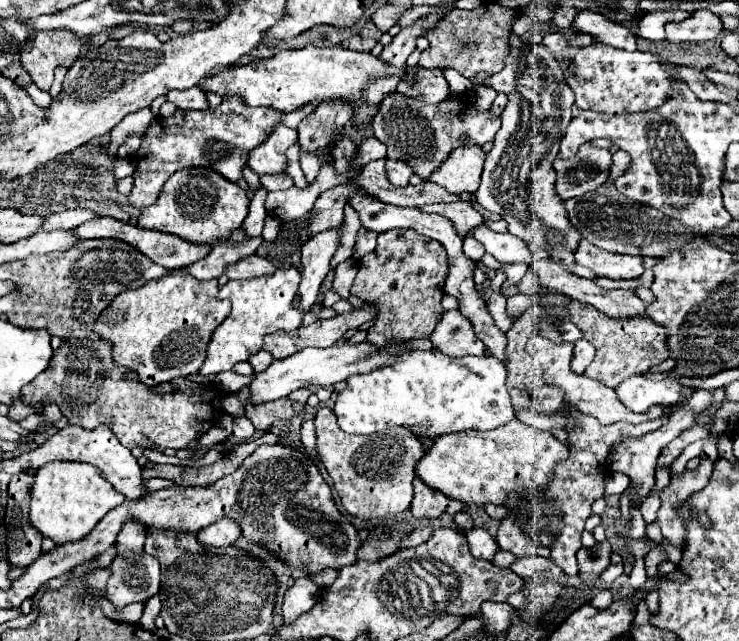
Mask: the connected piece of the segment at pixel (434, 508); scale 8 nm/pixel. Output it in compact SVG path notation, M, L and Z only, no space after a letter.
M419 479L413 481L413 493L411 513L415 519L437 519L447 511L449 499L433 489L427 489L427 485L423 485Z

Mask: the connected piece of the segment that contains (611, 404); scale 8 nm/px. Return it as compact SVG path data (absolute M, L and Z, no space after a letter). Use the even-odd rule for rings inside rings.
M537 335L537 337L533 337L533 339L527 343L527 353L529 353L537 363L541 363L545 385L559 387L559 389L563 391L563 403L565 403L565 405L575 407L575 409L581 411L583 415L595 417L595 419L597 419L599 423L603 423L603 425L611 425L611 423L619 423L619 421L637 425L639 421L657 419L657 417L661 417L661 413L663 413L663 407L655 405L655 407L647 409L647 413L637 415L637 413L629 411L623 403L617 401L613 389L609 389L609 387L605 387L603 383L599 383L599 381L595 381L595 379L589 379L589 377L585 377L585 375L575 375L575 373L569 369L569 361L571 361L571 355L573 355L573 343L553 343L553 341L547 341L545 337Z

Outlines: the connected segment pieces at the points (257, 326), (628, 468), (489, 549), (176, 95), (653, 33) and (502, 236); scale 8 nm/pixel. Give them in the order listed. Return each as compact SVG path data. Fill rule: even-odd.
M291 265L277 269L277 273L271 277L257 277L249 281L227 281L217 295L219 299L231 301L231 313L211 335L207 347L207 359L199 369L199 375L229 371L235 363L247 361L253 353L257 353L263 345L265 335L275 333L279 329L283 331L297 329L303 319L303 313L295 309L297 285L299 285L299 269Z
M695 391L695 395L691 399L685 401L683 407L675 407L673 413L669 415L669 423L653 433L647 433L643 437L623 437L619 441L613 443L611 447L611 455L607 457L607 463L611 467L611 471L621 471L631 479L631 489L637 491L637 499L645 499L647 493L651 491L651 487L655 485L655 463L657 457L661 453L661 449L673 441L681 431L689 429L695 425L695 415L709 409L711 407L711 393L709 391Z
M471 529L465 533L469 541L469 549L479 559L493 559L493 555L499 551L497 545L487 545L487 531L485 529Z
M191 87L187 91L171 91L165 95L167 101L175 103L179 109L207 109L207 93L199 87Z
M681 9L647 13L647 15L639 21L639 33L637 33L637 37L649 39L649 41L659 41L659 35L665 33L667 21L681 21L681 19L687 19L689 15L691 15L689 11L681 11Z
M479 225L469 231L475 239L479 239L487 253L491 253L499 263L527 263L535 265L537 259L533 257L531 249L523 245L515 235L511 233L495 233L487 229L485 225Z

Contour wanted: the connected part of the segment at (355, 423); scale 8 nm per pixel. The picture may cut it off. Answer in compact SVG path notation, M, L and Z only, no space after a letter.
M437 349L431 351L411 351L397 355L391 365L383 365L373 369L371 373L359 373L345 379L347 387L339 393L333 413L337 417L339 427L345 433L355 435L371 435L377 431L385 431L387 427L405 427L423 443L423 437L437 439L447 433L459 431L491 431L515 417L507 387L505 387L507 369L501 361L495 361L491 355L485 357L461 357L453 359L443 355Z

